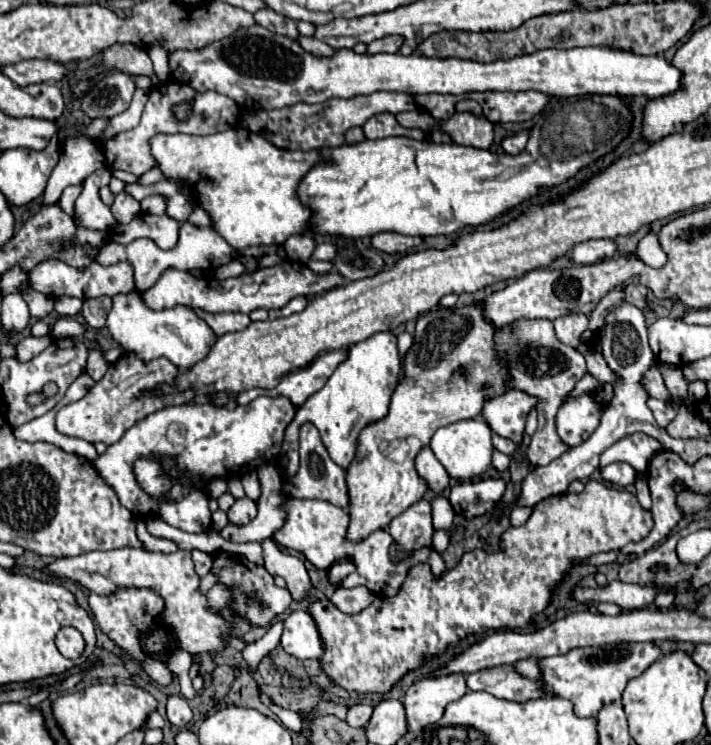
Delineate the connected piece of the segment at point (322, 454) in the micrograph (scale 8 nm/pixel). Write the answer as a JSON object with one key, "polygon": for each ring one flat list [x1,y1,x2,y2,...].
{"polygon":[[304,424,300,428,300,468,296,476,282,482,284,494,290,498,320,498,334,506,346,508,348,506,348,490,346,490,346,472,332,462,326,452,326,446,320,440,320,434,314,424]]}

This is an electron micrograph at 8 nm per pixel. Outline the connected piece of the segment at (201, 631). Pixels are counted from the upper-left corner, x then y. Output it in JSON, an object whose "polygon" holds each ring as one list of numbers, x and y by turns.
{"polygon":[[118,548,108,552,88,552,74,558,58,558,48,564,46,570,56,574,58,578,78,582,80,586,100,596,114,594,122,588,150,588,152,592,160,594,160,598,164,598,164,614,160,614,160,622,172,632,176,644,182,650,196,654,224,648,222,636,230,632,230,622,220,614,212,614,204,606,206,598,198,592,200,578,194,572,190,552,178,550,174,554,160,554,146,552,142,548]]}

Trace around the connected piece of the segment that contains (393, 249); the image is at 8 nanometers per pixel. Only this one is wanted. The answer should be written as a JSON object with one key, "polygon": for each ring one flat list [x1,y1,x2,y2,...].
{"polygon":[[380,232,380,234,372,236,372,244,374,244,374,248,378,248,382,252,406,254,410,248,416,246,416,238,414,236,396,234,396,232]]}

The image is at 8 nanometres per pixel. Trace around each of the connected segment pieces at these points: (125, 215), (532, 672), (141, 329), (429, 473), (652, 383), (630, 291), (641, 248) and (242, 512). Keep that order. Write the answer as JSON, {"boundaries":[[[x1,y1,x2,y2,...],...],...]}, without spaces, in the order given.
{"boundaries":[[[120,192,112,204,112,214,120,224,128,224,140,212,138,200,134,200,128,192]],[[528,658,528,660,520,660,518,664,512,664,512,668,518,672,518,674,524,674,524,678,536,678,540,674,538,666,536,666,536,658]],[[138,292,132,294,118,294,112,298,114,306,108,314,106,328,110,330,112,338,126,350,136,354,140,360,148,362,154,358,168,358,172,364,176,364,180,370,192,368,198,360,206,358,208,350,216,342,216,336,212,334,210,326,192,310,186,306,176,306,168,310,150,310]],[[430,446,422,448,416,456,416,472,420,474,420,478,426,480,428,488,436,494,442,494,448,484,450,484,450,476,444,470,444,466,438,462,438,458,434,456,434,452,430,450]],[[652,366,652,368,646,370,642,382,644,382,644,390,648,390,648,394,650,394,652,398,658,398,658,400,672,400,668,388,664,386,662,374,658,372,656,366]],[[630,284,626,288,626,298,624,298,628,304,640,308,640,310,650,310,648,306,648,300,646,300,646,286,644,284]],[[648,232,640,240,640,244,636,248,636,254,638,254,638,258,644,264,648,264,652,268,660,268,666,262,666,254,664,254,664,250,662,250,662,246,660,246,660,242,658,242,658,238,656,238,654,232]],[[238,498,228,510,228,520,234,524,246,524,256,516,256,502,250,498]]]}

